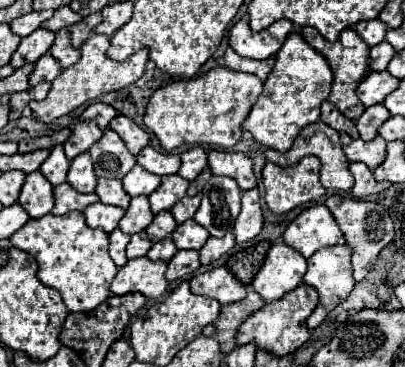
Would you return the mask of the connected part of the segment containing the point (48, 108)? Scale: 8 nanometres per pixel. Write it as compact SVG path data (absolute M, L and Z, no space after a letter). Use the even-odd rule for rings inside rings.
M91 35L83 47L81 47L81 59L71 65L69 69L61 71L61 75L51 83L51 91L49 95L43 99L43 101L31 101L29 107L33 109L35 117L39 117L43 123L53 123L57 117L63 117L67 113L71 113L73 109L85 105L87 101L93 101L97 97L101 97L103 93L109 93L109 91L117 91L117 89L123 89L131 83L135 83L143 71L145 71L145 63L147 63L147 55L149 55L149 49L141 49L137 53L137 59L135 57L129 57L125 61L113 61L105 55L105 51L109 49L109 37L107 35Z

